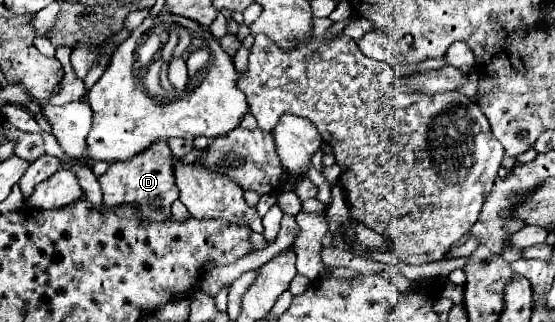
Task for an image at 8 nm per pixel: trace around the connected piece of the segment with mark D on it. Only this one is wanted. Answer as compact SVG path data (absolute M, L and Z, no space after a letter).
M158 140L158 144L152 144L146 148L146 152L140 152L124 162L114 162L108 166L108 170L98 178L104 194L106 206L118 206L118 204L136 204L142 210L142 216L148 220L168 220L170 204L178 198L178 188L174 184L172 176L172 154L164 140Z

